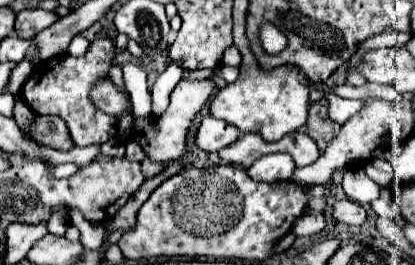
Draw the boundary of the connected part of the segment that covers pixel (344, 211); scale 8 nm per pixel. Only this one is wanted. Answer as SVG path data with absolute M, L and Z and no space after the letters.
M340 199L334 203L332 217L340 223L346 223L346 225L362 225L366 221L366 211L362 205L358 205L354 201Z

